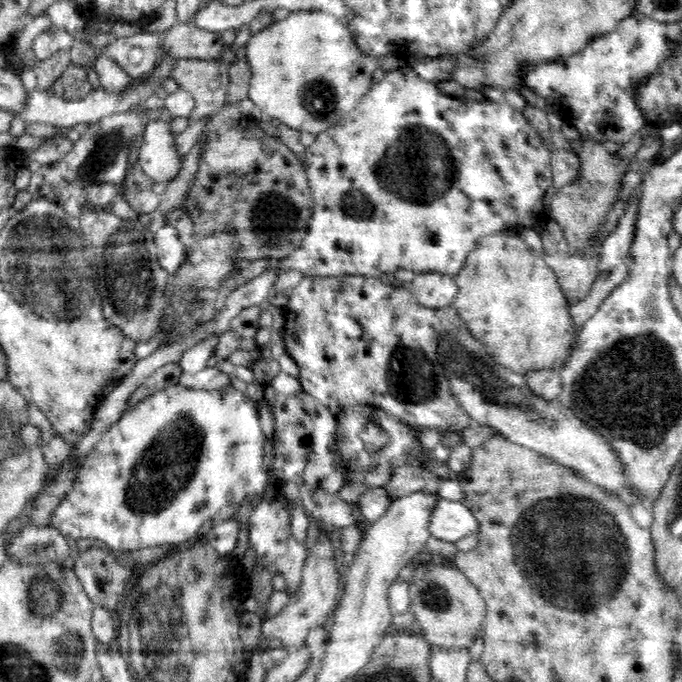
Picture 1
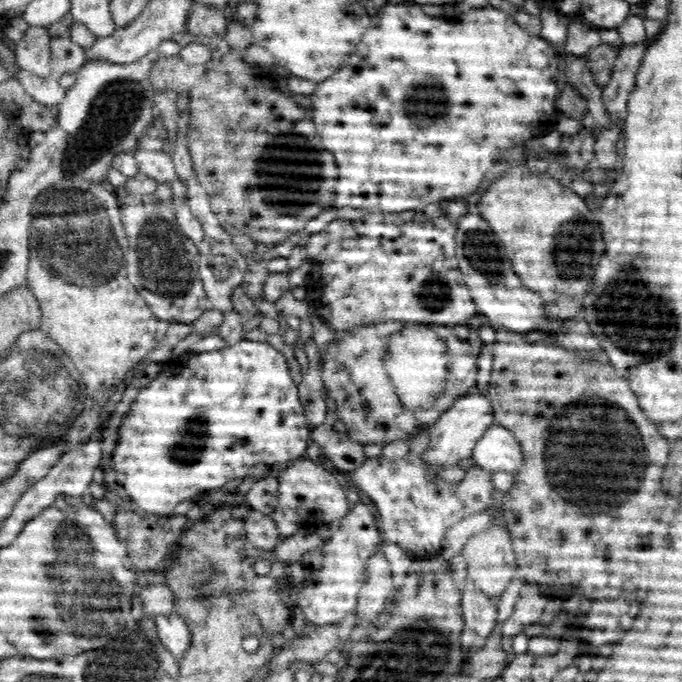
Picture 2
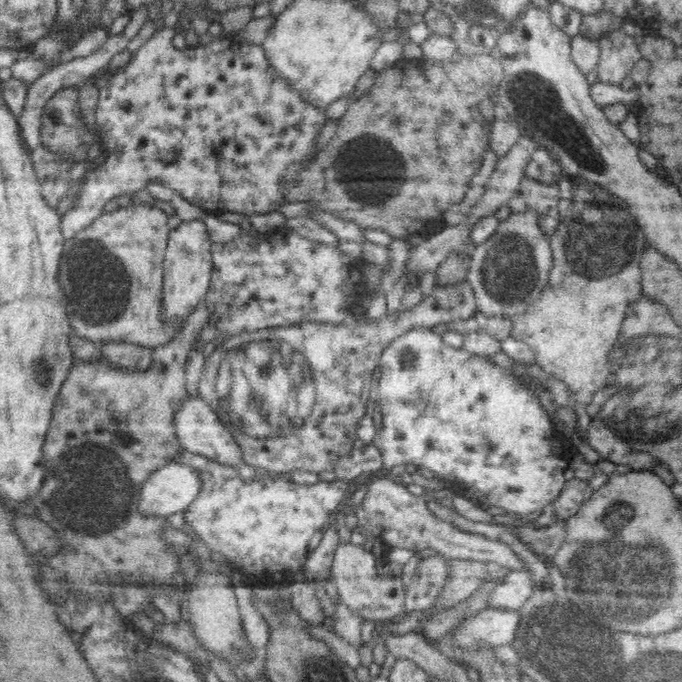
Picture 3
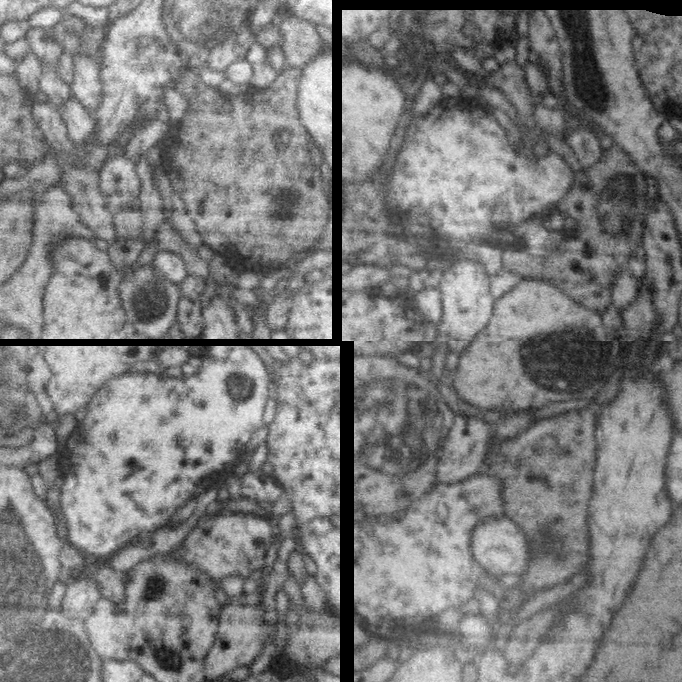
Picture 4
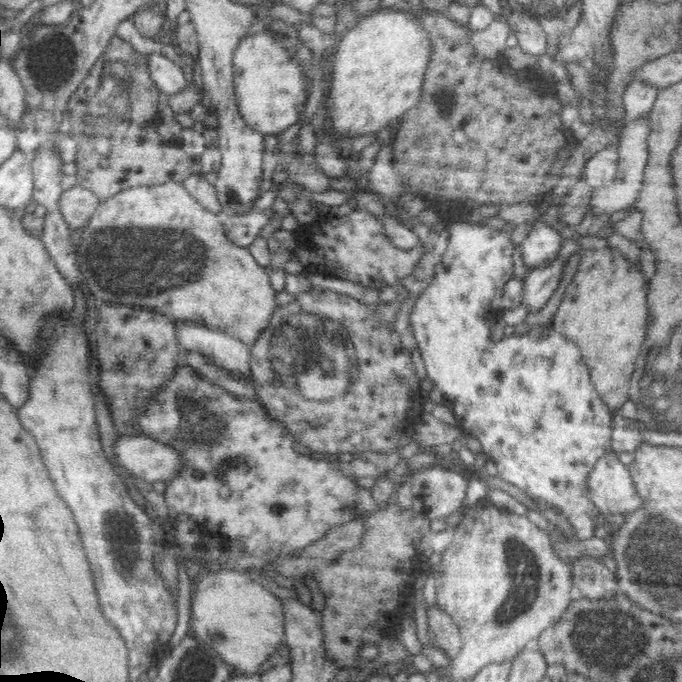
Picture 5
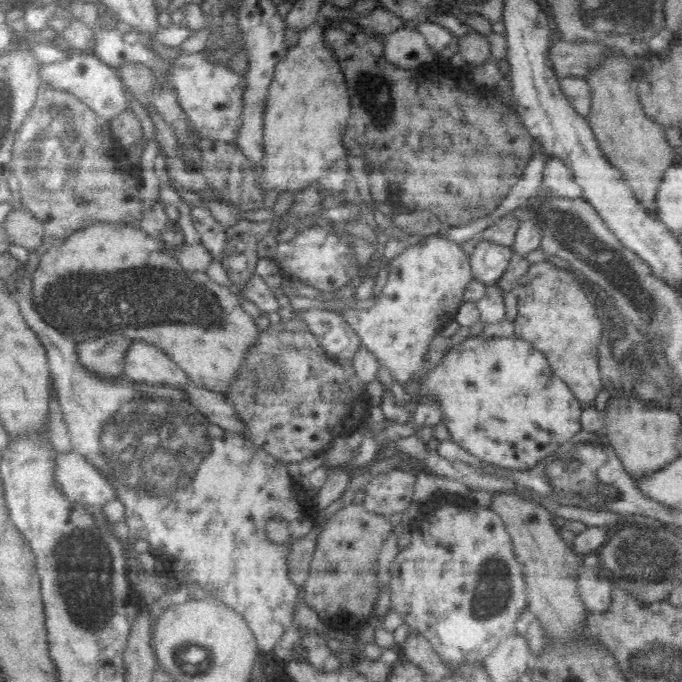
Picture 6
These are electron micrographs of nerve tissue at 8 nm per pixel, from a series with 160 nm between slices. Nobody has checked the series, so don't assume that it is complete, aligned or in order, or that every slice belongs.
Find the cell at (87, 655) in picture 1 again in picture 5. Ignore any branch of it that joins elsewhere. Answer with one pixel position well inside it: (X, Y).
(672, 561)

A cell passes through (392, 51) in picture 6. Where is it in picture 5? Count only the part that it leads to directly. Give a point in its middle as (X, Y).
(489, 44)

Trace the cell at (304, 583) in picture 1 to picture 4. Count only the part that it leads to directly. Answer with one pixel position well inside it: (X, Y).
(241, 637)

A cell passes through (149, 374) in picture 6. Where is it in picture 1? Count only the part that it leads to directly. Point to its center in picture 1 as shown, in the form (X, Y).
(397, 539)

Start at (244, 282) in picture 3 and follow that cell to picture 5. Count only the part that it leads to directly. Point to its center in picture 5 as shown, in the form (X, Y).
(353, 248)

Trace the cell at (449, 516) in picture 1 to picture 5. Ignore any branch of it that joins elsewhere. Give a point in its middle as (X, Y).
(145, 459)

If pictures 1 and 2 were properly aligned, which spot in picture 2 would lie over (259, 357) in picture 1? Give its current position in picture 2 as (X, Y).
(282, 327)

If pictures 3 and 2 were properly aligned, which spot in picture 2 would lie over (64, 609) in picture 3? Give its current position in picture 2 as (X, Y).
(636, 573)

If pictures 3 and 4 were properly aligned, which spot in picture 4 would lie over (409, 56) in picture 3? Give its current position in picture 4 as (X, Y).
(257, 86)

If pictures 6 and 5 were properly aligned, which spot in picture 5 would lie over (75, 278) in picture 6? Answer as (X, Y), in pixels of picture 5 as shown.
(114, 238)

